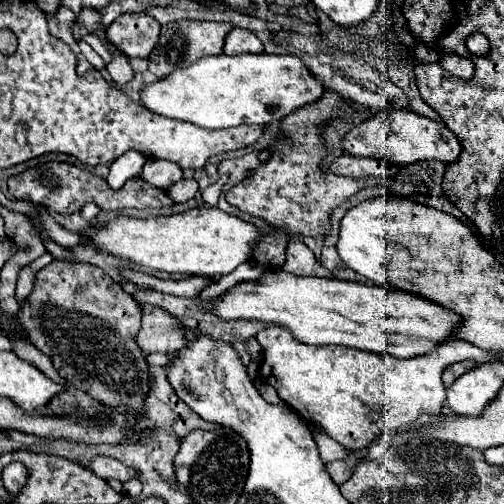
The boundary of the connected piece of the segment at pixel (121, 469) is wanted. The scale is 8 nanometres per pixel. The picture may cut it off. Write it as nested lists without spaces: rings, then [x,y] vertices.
[[[97,455],[97,457],[93,457],[93,459],[89,461],[87,467],[89,467],[97,477],[101,477],[101,479],[105,479],[105,481],[109,481],[109,479],[119,479],[121,483],[125,483],[127,479],[135,477],[135,471],[129,469],[127,465],[123,465],[121,461],[117,461],[115,457],[101,457],[101,455]]]

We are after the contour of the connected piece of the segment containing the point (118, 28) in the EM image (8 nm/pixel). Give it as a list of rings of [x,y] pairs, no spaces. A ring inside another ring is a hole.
[[[123,13],[107,29],[107,39],[127,57],[139,57],[153,51],[159,39],[159,23],[145,13]]]

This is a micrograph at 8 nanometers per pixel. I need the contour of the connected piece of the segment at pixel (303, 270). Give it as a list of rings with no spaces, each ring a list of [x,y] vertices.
[[[291,241],[287,247],[287,261],[279,271],[297,275],[297,277],[329,277],[327,269],[321,269],[321,263],[313,257],[313,253],[299,241]]]

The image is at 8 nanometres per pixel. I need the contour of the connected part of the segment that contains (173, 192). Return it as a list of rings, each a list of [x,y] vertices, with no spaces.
[[[181,179],[179,183],[175,183],[167,189],[167,195],[175,203],[185,203],[185,201],[193,199],[195,193],[197,193],[197,181],[195,179]]]

